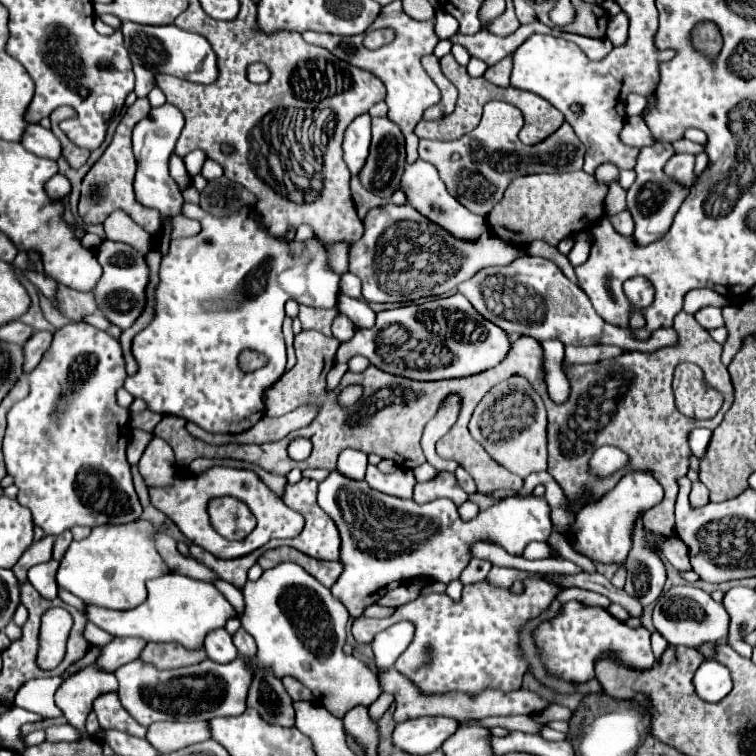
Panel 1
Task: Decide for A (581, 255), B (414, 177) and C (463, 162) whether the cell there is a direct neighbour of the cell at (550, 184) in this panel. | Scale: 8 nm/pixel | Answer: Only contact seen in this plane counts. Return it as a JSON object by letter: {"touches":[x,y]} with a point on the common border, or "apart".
{"A":{"touches":[580,231]},"B":{"touches":[487,223]},"C":{"touches":[505,191]}}

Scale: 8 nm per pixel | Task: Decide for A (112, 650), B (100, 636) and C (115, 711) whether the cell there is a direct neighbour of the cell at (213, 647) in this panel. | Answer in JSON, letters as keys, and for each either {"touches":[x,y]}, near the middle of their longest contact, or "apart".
{"A":"apart","B":"apart","C":"apart"}

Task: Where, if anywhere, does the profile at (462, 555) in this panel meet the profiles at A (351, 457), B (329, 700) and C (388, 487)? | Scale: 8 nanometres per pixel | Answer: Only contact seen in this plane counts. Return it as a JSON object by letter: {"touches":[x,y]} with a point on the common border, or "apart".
{"A":{"touches":[349,476]},"B":{"touches":[340,601]},"C":{"touches":[385,492]}}

